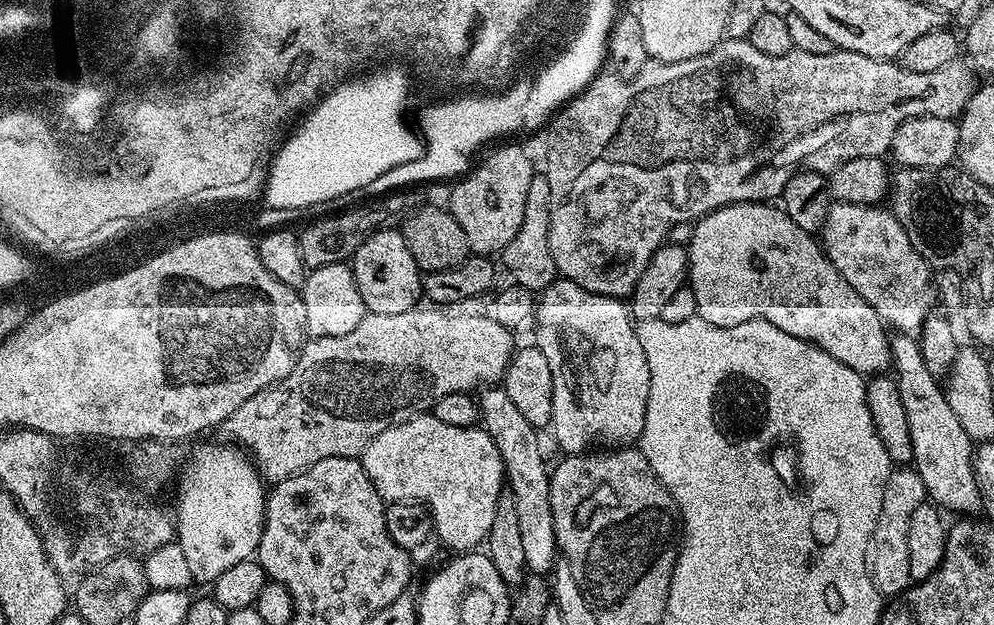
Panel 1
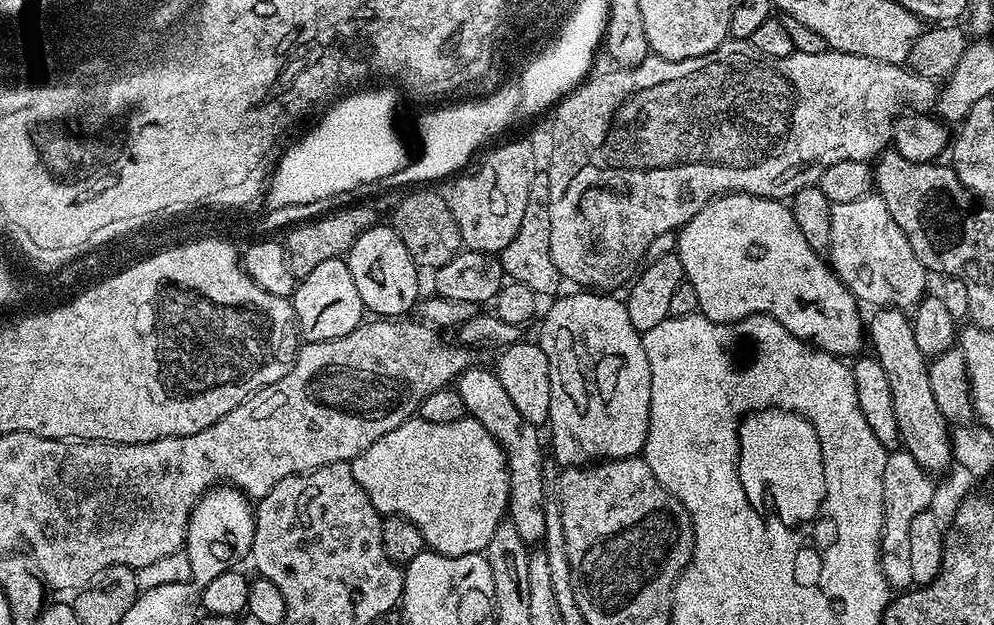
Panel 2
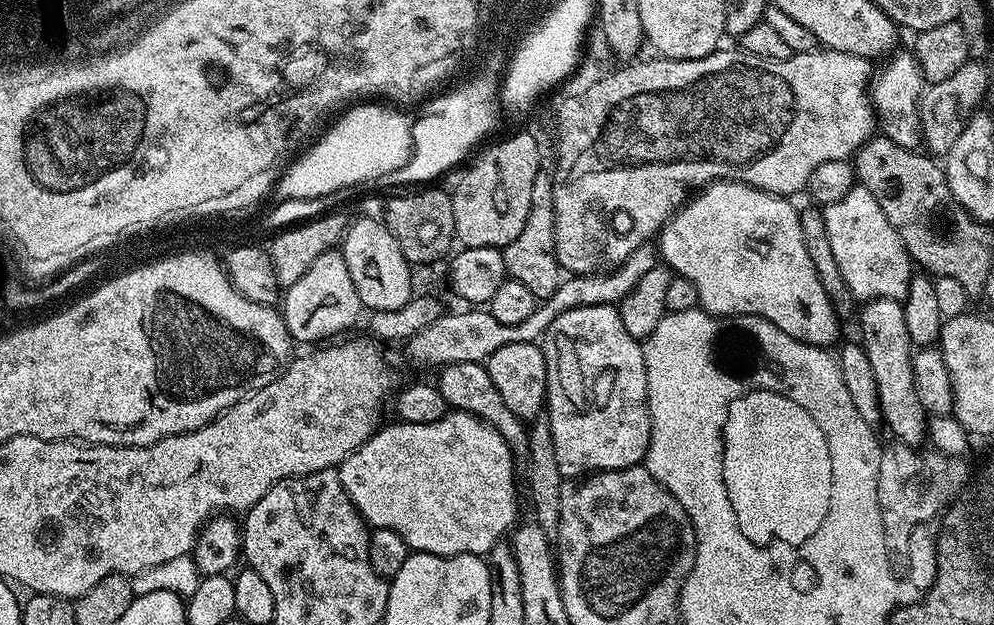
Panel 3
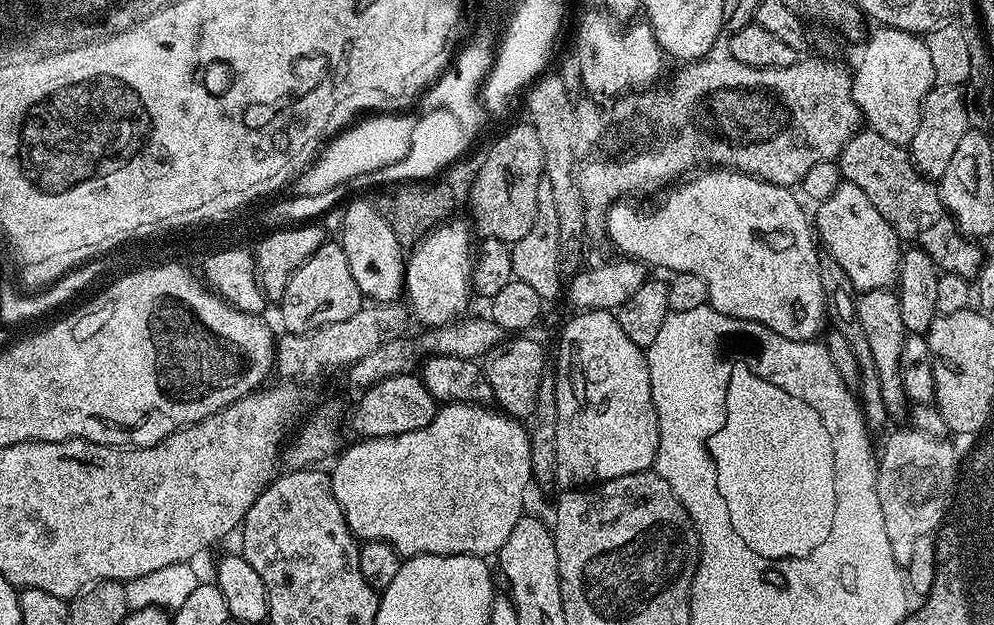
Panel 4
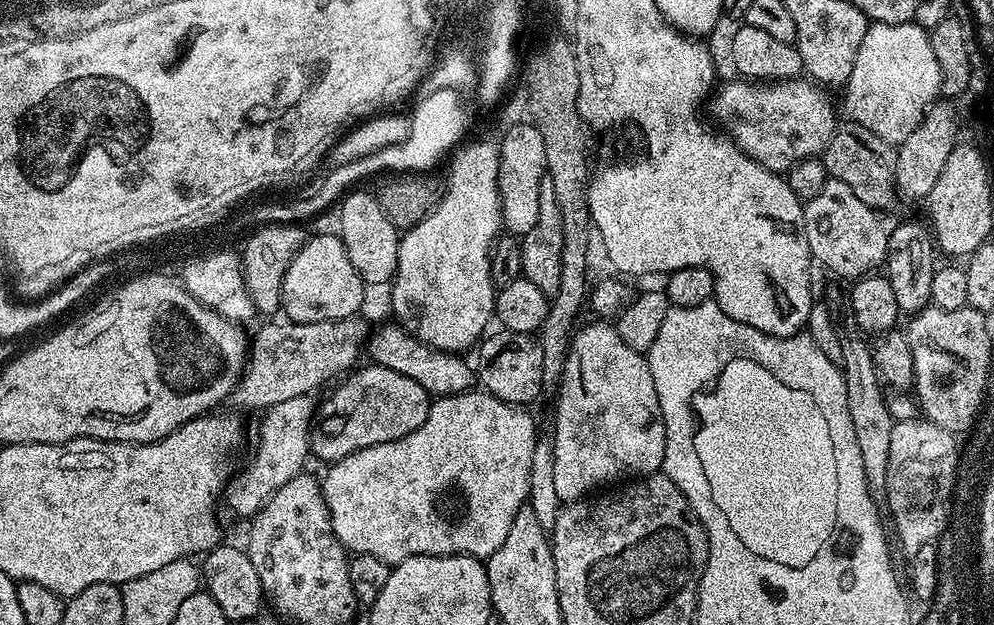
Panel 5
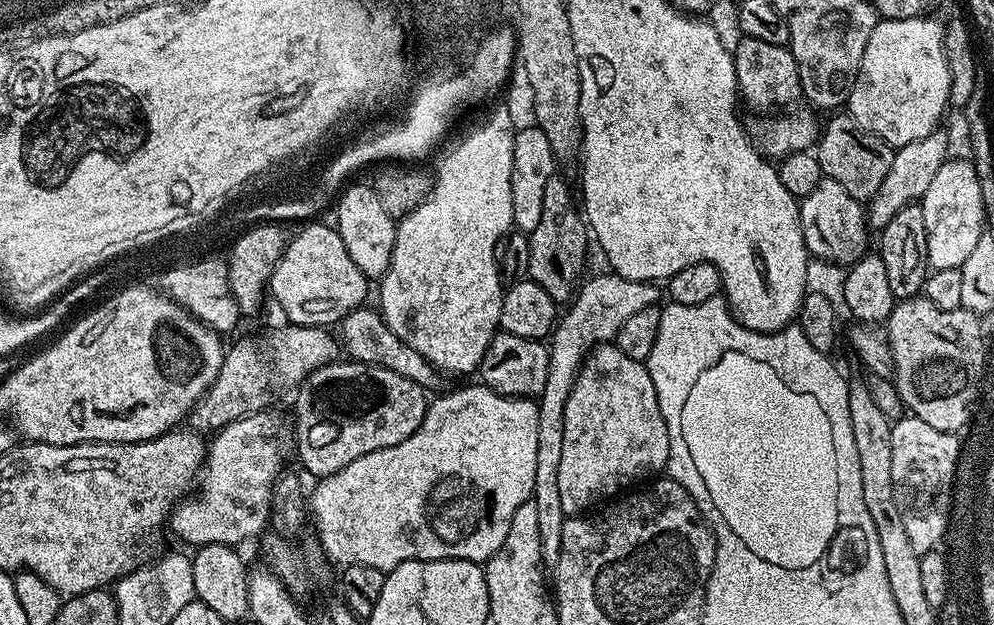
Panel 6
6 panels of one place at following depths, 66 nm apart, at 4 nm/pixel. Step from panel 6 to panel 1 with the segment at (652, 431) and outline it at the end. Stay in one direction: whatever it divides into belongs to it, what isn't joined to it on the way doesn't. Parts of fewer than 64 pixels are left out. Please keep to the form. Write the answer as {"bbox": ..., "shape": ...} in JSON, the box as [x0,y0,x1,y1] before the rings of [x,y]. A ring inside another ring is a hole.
{"bbox":[535,278,650,454],"shape":[[[557,278],[535,301],[535,324],[535,347],[546,354],[554,378],[550,432],[556,435],[561,453],[584,454],[593,446],[615,450],[635,445],[646,422],[650,366],[642,342],[638,342],[629,305],[623,299],[586,290],[573,280]]]}

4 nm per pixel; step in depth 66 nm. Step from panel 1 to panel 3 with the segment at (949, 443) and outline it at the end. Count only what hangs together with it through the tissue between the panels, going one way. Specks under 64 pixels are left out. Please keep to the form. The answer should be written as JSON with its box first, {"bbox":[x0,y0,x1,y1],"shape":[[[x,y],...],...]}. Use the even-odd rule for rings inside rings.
{"bbox":[859,298,926,446],"shape":[[[878,298],[869,300],[859,309],[859,339],[870,358],[870,370],[874,370],[874,382],[878,382],[878,398],[883,423],[893,432],[895,439],[902,444],[920,446],[926,440],[926,413],[918,398],[912,369],[914,345],[910,330],[906,330],[904,305],[899,300]]]}

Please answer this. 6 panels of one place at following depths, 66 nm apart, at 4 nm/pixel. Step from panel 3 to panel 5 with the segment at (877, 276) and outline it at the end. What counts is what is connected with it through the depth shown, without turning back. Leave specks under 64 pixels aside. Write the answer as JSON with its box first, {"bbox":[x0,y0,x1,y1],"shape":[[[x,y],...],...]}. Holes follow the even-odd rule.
{"bbox":[804,178,889,282],"shape":[[[829,178],[822,190],[804,204],[804,229],[813,257],[847,282],[875,273],[879,269],[876,267],[888,259],[889,234],[889,229],[876,216],[879,216],[877,209],[866,206],[846,182]]]}

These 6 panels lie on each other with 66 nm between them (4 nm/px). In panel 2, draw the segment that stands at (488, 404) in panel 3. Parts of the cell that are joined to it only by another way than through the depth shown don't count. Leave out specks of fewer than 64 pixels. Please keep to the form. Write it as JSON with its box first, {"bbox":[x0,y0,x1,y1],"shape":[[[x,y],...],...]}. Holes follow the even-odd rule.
{"bbox":[454,366,546,546],"shape":[[[469,366],[465,372],[462,373],[461,376],[456,377],[454,381],[454,387],[456,389],[456,393],[462,398],[462,406],[464,407],[465,413],[471,419],[477,420],[482,426],[486,426],[486,430],[489,434],[496,439],[498,442],[498,446],[501,450],[504,451],[505,458],[508,459],[508,511],[506,513],[507,519],[510,519],[514,522],[514,530],[518,530],[518,535],[524,539],[524,543],[529,546],[536,546],[541,543],[544,539],[544,535],[546,534],[546,514],[544,513],[544,504],[546,501],[546,494],[544,494],[544,452],[546,456],[546,450],[540,446],[540,432],[541,429],[537,427],[537,425],[531,424],[530,422],[526,422],[526,418],[522,418],[522,413],[514,407],[514,402],[509,396],[506,395],[506,389],[502,386],[502,382],[498,382],[498,378],[496,377],[495,371],[491,367],[488,368],[476,368],[476,366]]]}

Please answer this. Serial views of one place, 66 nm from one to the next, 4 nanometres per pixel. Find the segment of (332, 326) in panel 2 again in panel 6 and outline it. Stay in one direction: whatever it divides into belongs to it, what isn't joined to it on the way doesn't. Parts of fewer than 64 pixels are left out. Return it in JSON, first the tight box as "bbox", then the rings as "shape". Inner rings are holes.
{"bbox":[270,222,369,327],"shape":[[[308,222],[296,237],[284,246],[280,260],[274,266],[270,281],[270,296],[280,303],[287,319],[306,327],[336,326],[345,316],[361,307],[368,296],[369,277],[354,266],[354,258],[346,251],[335,227],[320,222]]]}

